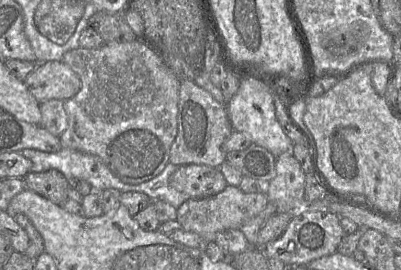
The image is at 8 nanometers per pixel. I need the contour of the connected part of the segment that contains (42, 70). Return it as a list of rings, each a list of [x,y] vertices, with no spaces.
[[[58,60],[36,63],[36,68],[27,76],[24,83],[40,104],[51,99],[66,101],[81,88],[77,73]]]

